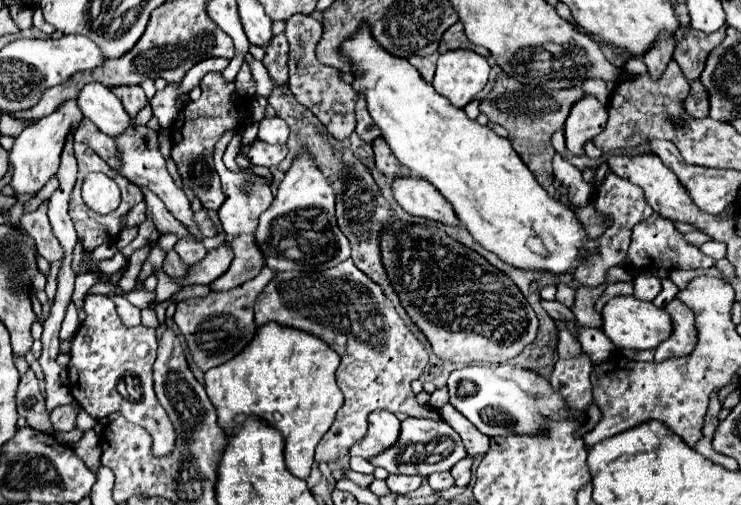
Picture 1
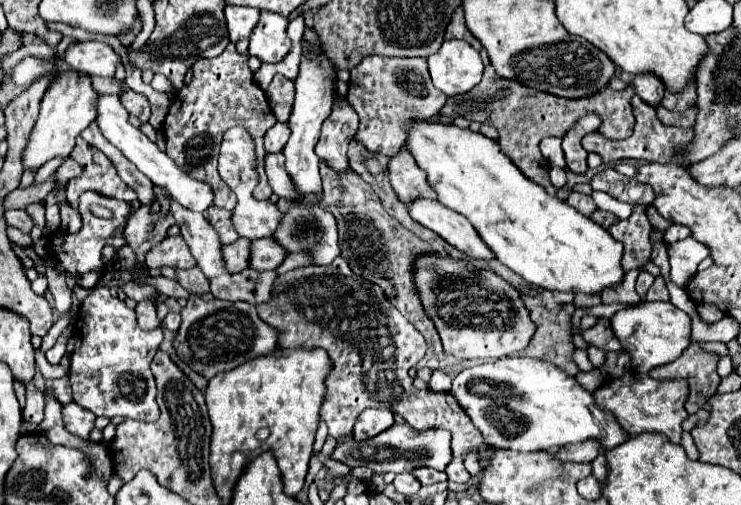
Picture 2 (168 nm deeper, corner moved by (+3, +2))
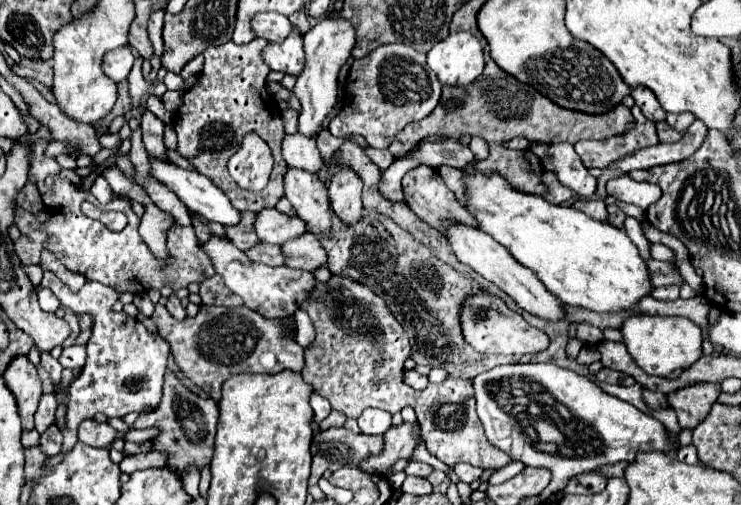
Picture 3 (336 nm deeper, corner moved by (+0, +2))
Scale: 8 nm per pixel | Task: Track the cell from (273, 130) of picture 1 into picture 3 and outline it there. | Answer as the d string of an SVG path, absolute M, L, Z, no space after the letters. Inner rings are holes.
M341 102L335 104L335 110L333 114L327 116L327 120L323 122L323 126L311 136L303 136L303 134L287 134L285 140L283 140L283 158L289 166L295 166L295 168L301 168L301 170L307 170L311 174L319 174L321 168L325 166L323 162L323 156L317 148L317 136L321 130L329 128L329 122L339 114L339 108L341 108Z

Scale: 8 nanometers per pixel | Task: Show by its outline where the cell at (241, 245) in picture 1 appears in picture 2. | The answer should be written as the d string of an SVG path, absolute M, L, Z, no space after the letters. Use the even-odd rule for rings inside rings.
M272 238L252 240L250 250L250 268L252 270L276 270L286 256L286 250L276 244Z

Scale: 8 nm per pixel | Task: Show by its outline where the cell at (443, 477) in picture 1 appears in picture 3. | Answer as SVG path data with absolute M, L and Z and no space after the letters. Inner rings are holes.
M409 462L405 466L405 474L413 474L413 476L429 476L433 472L433 468L429 464L423 464L423 462Z

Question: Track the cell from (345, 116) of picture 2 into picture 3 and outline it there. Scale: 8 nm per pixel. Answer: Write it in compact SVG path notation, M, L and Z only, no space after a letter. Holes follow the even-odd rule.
M337 166L337 172L329 186L329 198L333 212L345 224L355 224L363 216L361 186L361 180L347 166Z

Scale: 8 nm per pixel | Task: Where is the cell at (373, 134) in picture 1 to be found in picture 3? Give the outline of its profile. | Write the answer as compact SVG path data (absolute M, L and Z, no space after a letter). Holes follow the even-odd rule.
M383 44L365 58L353 62L345 84L343 110L329 124L329 132L337 138L357 134L373 148L389 148L407 124L429 116L439 104L439 98L441 82L427 66L425 54L403 44Z

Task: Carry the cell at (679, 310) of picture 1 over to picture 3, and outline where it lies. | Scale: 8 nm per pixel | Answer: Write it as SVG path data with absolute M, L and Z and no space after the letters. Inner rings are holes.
M693 384L669 394L667 402L675 410L679 426L693 430L711 412L719 392L717 384Z

